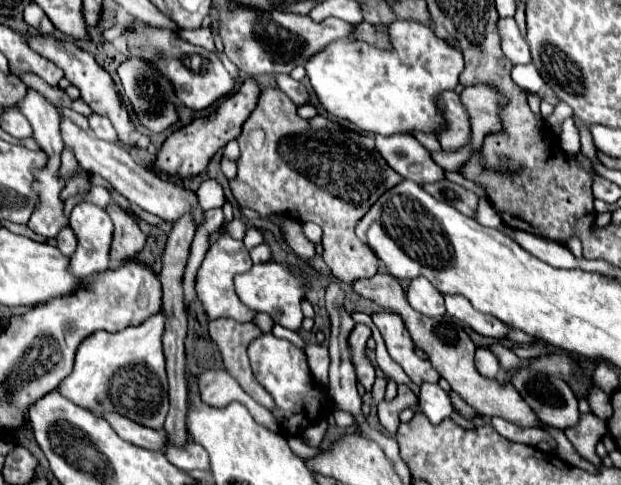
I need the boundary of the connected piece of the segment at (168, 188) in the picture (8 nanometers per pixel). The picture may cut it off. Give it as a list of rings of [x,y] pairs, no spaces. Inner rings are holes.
[[[69,119],[61,121],[61,135],[63,135],[65,147],[71,147],[75,151],[75,159],[79,161],[79,165],[85,171],[89,171],[91,175],[101,175],[103,179],[107,179],[115,187],[115,191],[119,191],[135,207],[141,207],[141,209],[145,209],[145,211],[149,211],[165,221],[175,221],[175,219],[183,217],[185,213],[191,215],[191,219],[197,227],[205,221],[205,211],[199,207],[199,199],[197,199],[195,191],[185,189],[183,185],[177,185],[169,179],[155,177],[153,173],[149,173],[147,169],[137,165],[123,147],[119,147],[115,143],[107,143],[103,139],[97,139],[95,135],[89,135],[87,131],[73,125]]]

